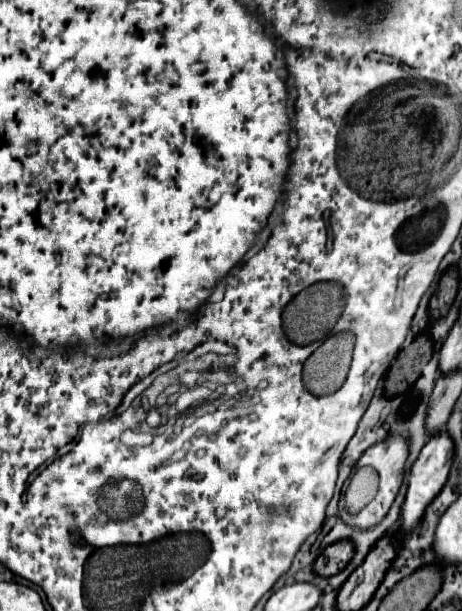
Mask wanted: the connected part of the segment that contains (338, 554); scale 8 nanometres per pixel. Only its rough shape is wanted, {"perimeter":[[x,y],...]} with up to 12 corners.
{"perimeter":[[335,542],[315,560],[319,576],[333,576],[355,554],[353,542]]}

